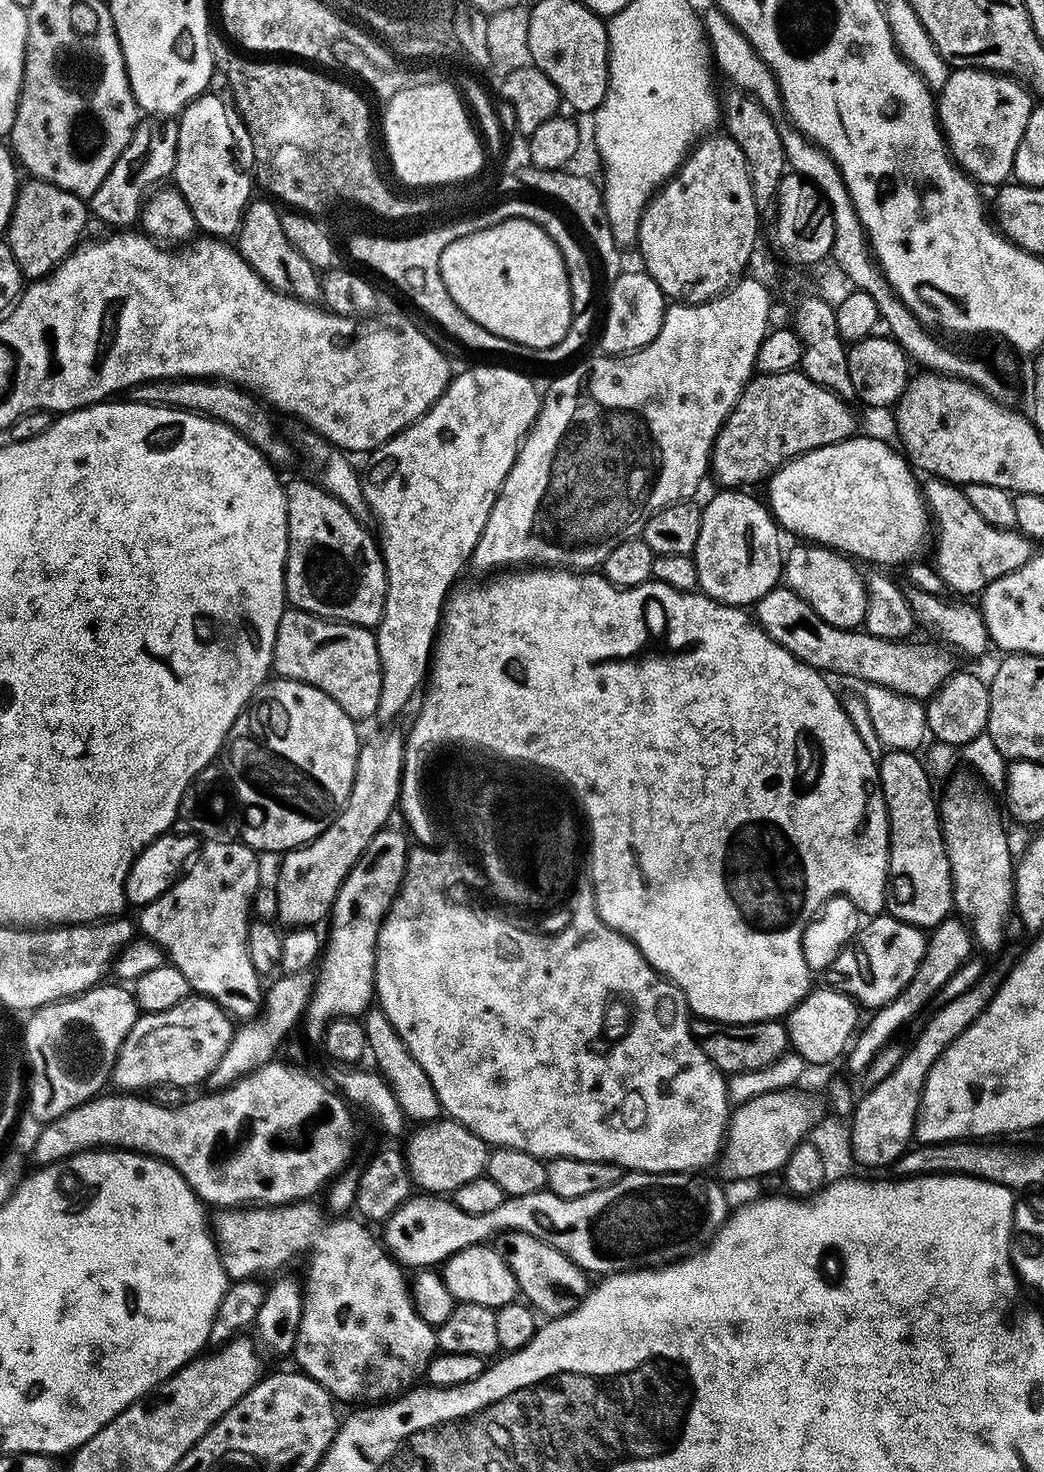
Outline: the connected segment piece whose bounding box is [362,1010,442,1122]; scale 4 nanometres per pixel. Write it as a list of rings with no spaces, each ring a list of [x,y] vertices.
[[[372,1010],[363,1017],[362,1025],[368,1039],[371,1059],[376,1059],[375,1071],[379,1072],[394,1090],[394,1098],[398,1098],[398,1106],[402,1106],[409,1121],[435,1122],[441,1119],[442,1109],[438,1094],[434,1090],[434,1082],[430,1082],[426,1070],[418,1066],[418,1058],[410,1054],[406,1042],[402,1042],[398,1030],[394,1030],[390,1018],[386,1018],[386,1014],[382,1011]]]

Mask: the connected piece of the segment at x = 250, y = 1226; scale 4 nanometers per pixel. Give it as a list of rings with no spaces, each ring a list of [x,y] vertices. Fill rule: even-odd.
[[[305,1202],[284,1204],[280,1208],[249,1206],[221,1211],[217,1215],[220,1217],[214,1220],[214,1235],[220,1257],[224,1259],[224,1269],[232,1282],[275,1277],[299,1256],[308,1256],[308,1280],[303,1281],[304,1317],[294,1353],[294,1360],[300,1363],[297,1364],[299,1371],[322,1385],[337,1401],[361,1400],[364,1406],[391,1402],[421,1383],[438,1355],[437,1329],[421,1318],[420,1308],[412,1297],[409,1277],[404,1277],[405,1269],[393,1260],[377,1233],[375,1236],[368,1229],[371,1227],[359,1219],[333,1218],[323,1207],[314,1205]]]

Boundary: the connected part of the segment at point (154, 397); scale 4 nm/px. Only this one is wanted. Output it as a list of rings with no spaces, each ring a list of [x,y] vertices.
[[[156,380],[152,384],[139,384],[136,388],[133,388],[130,393],[130,400],[131,403],[141,404],[142,406],[177,408],[179,412],[194,412],[198,416],[205,416],[211,420],[222,422],[234,430],[238,430],[274,466],[288,464],[292,460],[291,446],[276,433],[275,426],[268,421],[265,410],[260,406],[261,401],[253,393],[238,388],[234,384],[226,384],[218,380]]]

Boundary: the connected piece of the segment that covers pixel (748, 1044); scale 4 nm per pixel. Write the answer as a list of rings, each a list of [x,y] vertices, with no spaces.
[[[696,1018],[692,1020],[692,1033],[698,1046],[702,1046],[706,1058],[710,1058],[710,1062],[714,1062],[714,1066],[718,1066],[718,1070],[728,1078],[766,1070],[789,1055],[792,1047],[788,1025],[779,1020],[757,1024],[719,1024]]]

